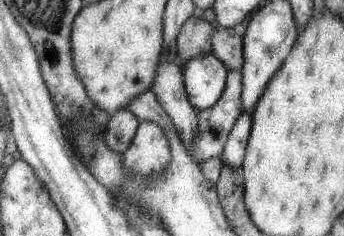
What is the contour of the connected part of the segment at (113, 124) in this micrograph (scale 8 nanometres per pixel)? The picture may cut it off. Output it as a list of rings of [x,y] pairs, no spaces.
[[[117,109],[110,114],[104,126],[103,134],[107,146],[122,155],[127,150],[138,124],[137,118],[129,110]]]

